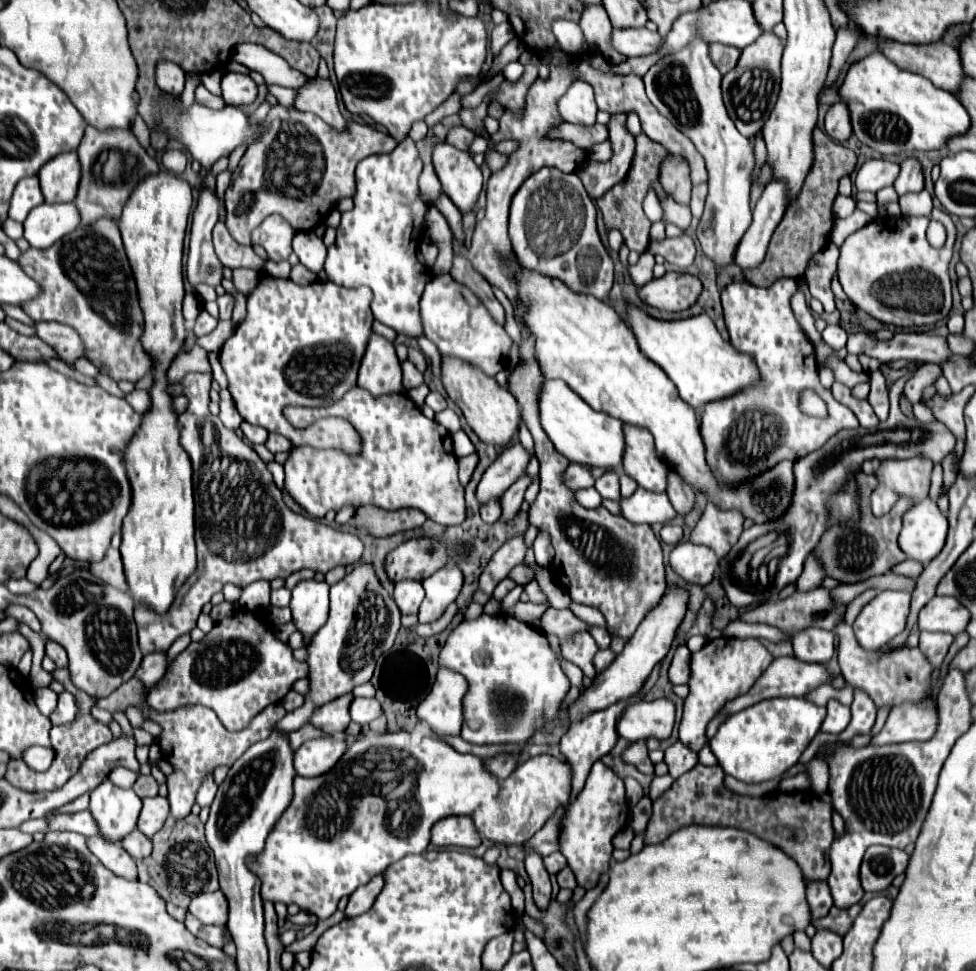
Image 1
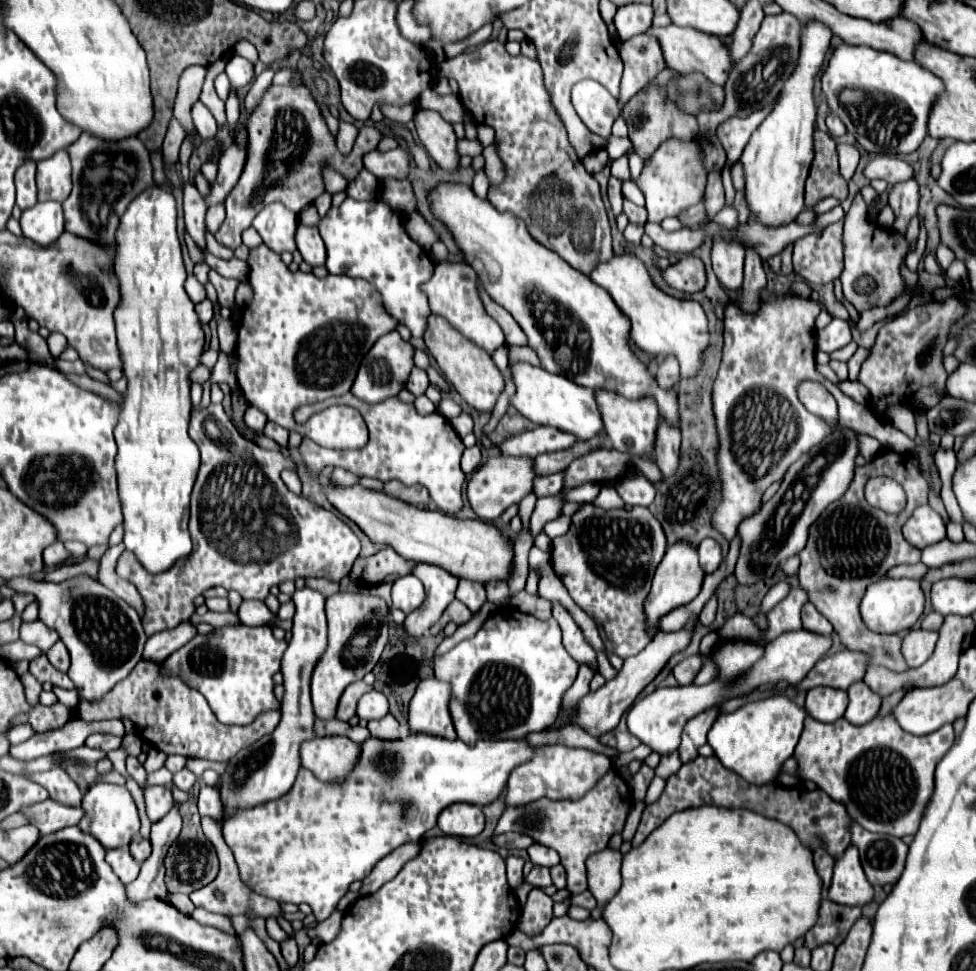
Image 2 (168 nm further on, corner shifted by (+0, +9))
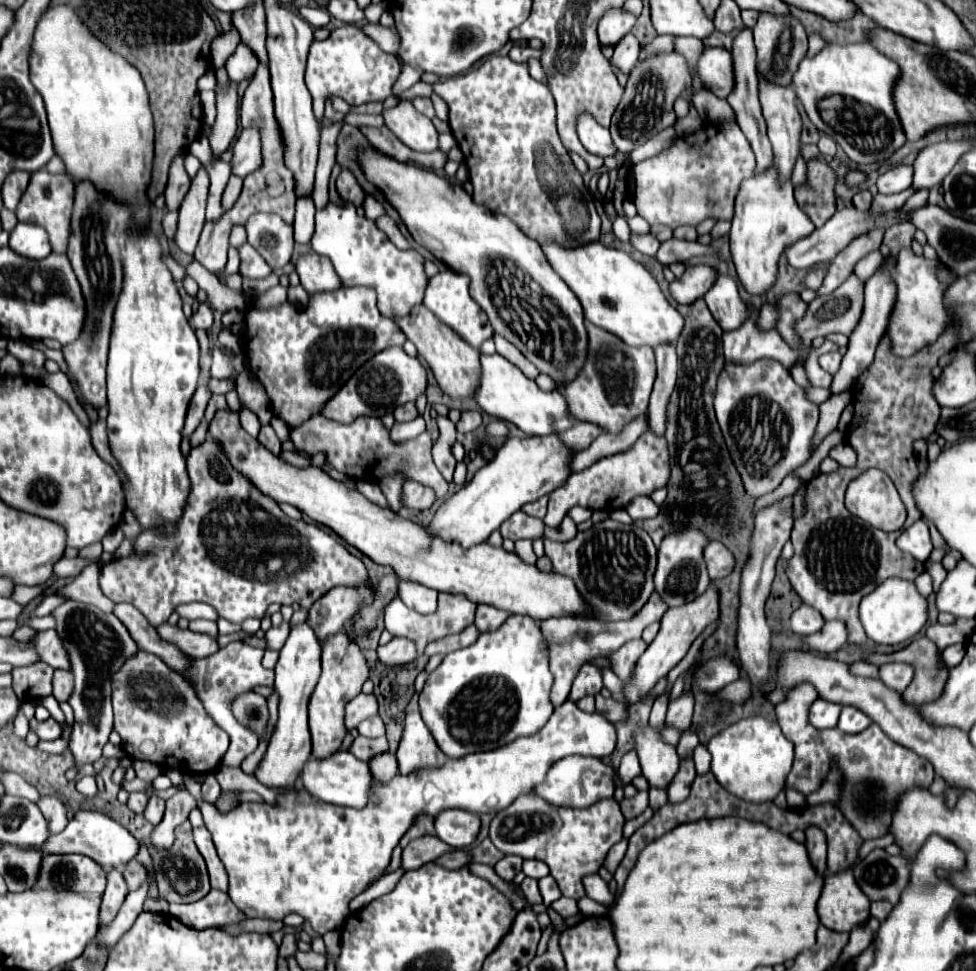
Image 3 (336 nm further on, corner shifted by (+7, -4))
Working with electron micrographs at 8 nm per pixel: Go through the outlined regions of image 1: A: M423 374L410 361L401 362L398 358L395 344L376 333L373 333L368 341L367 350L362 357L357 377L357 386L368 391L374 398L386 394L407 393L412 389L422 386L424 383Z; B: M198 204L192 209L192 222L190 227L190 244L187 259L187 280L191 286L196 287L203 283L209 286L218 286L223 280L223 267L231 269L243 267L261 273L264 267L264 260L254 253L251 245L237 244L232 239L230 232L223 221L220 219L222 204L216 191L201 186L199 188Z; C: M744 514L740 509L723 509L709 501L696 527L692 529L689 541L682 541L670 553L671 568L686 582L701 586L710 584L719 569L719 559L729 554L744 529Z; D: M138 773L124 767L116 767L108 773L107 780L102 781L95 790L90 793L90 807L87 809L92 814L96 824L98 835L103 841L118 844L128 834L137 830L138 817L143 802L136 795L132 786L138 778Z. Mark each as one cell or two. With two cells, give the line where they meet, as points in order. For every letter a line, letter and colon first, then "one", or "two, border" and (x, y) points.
A: two, border (401, 362), (402, 384), (406, 391)
B: two, border (219, 221), (212, 228), (211, 239), (215, 255), (223, 266)
C: two, border (688, 541), (707, 545), (719, 558)
D: two, border (107, 779), (120, 787), (131, 788)

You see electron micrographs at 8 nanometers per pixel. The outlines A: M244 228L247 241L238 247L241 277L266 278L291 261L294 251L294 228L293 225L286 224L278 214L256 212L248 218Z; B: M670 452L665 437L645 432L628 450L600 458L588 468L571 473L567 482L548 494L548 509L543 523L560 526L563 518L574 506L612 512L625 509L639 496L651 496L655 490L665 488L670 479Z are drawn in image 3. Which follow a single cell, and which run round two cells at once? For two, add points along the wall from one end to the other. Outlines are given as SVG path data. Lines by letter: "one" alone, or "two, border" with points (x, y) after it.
A: two, border (248, 240), (248, 243), (273, 270)
B: one

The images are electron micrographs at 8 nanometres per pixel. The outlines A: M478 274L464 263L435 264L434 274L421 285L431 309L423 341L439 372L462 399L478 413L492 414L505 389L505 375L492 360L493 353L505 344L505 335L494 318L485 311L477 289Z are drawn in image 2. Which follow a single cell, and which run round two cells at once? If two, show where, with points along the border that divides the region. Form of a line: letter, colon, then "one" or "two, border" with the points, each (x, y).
A: two, border (431, 314), (441, 316), (490, 356)

